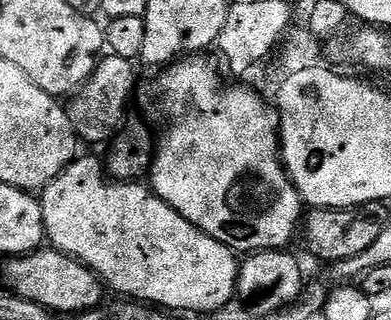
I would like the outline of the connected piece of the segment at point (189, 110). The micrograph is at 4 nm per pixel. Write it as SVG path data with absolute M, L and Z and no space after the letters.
M190 56L179 58L175 62L170 62L168 66L160 71L158 78L153 78L145 87L142 85L139 90L141 102L149 106L151 113L157 117L157 122L161 125L161 134L156 135L155 149L153 151L153 169L151 171L151 189L153 193L160 196L167 205L175 208L179 216L183 216L191 224L195 224L207 236L219 240L224 246L230 246L234 252L256 252L259 250L280 250L288 247L289 241L293 238L293 233L298 233L299 223L303 218L303 203L301 194L295 188L292 178L285 170L285 163L281 161L281 120L272 105L269 106L252 90L249 86L232 86L229 82L221 79L221 74L217 71L217 66L209 56Z

